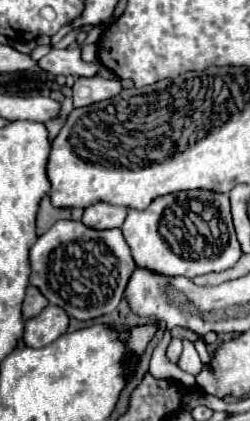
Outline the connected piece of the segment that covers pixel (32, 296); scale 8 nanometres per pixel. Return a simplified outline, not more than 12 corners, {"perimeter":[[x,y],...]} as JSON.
{"perimeter":[[30,285],[22,317],[32,319],[48,307],[48,299]]}

